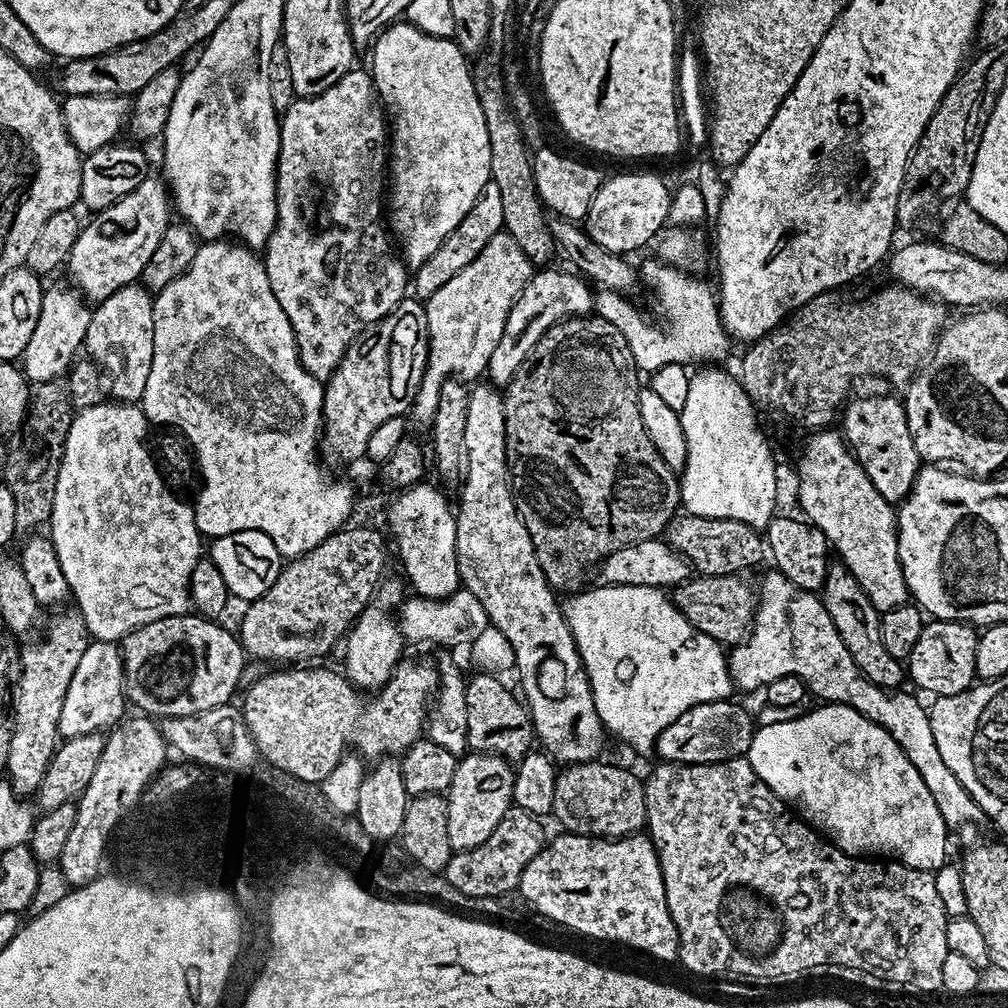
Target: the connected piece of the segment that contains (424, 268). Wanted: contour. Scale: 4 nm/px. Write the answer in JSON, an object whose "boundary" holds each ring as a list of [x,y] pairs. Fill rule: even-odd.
{"boundary":[[[489,182],[474,206],[470,206],[466,218],[462,218],[462,222],[458,222],[458,226],[444,239],[442,246],[438,246],[438,250],[434,250],[434,254],[420,268],[415,269],[410,280],[415,299],[427,302],[437,290],[442,290],[442,286],[446,286],[446,282],[450,282],[454,274],[466,270],[466,266],[470,266],[470,262],[474,262],[474,258],[478,258],[478,254],[486,250],[486,242],[490,242],[490,238],[494,238],[494,234],[501,232],[503,227],[502,193],[496,184]]]}

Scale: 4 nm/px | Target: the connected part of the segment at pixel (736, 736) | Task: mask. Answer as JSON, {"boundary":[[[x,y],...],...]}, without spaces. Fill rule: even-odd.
{"boundary":[[[731,699],[715,700],[686,710],[660,735],[654,749],[659,759],[673,764],[717,764],[723,760],[734,760],[747,753],[754,720],[740,704],[732,704]]]}

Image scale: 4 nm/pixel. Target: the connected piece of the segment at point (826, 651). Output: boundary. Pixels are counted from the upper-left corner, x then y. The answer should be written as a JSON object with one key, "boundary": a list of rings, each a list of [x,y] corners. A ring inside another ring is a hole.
{"boundary":[[[770,570],[765,574],[760,588],[758,584],[756,615],[752,618],[752,627],[746,639],[727,653],[726,659],[728,661],[728,677],[739,691],[740,688],[744,692],[756,692],[759,688],[761,691],[767,689],[768,684],[778,678],[797,676],[804,683],[805,689],[811,695],[813,692],[817,696],[817,701],[845,704],[858,710],[858,714],[870,718],[870,722],[874,722],[892,733],[894,742],[898,742],[898,746],[904,751],[906,758],[910,758],[914,770],[918,770],[918,774],[922,774],[922,782],[926,782],[926,790],[930,790],[930,794],[934,794],[934,802],[949,830],[968,828],[971,824],[982,820],[982,813],[974,802],[974,798],[962,786],[962,782],[958,782],[958,778],[954,778],[954,770],[950,770],[950,766],[946,766],[946,762],[942,762],[942,754],[938,754],[938,742],[934,742],[934,730],[930,730],[928,708],[920,705],[914,697],[907,696],[904,690],[891,692],[879,688],[877,684],[864,677],[862,670],[858,670],[854,658],[850,658],[850,650],[846,650],[846,642],[842,642],[834,622],[830,622],[830,614],[826,610],[823,599],[817,593],[800,589],[781,572]]]}

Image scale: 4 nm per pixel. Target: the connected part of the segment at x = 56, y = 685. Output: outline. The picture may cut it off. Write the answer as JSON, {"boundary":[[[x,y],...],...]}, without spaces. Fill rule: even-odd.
{"boundary":[[[57,611],[57,616],[49,622],[48,629],[44,632],[44,640],[20,652],[22,678],[14,702],[16,726],[10,738],[6,769],[11,789],[20,798],[35,797],[39,793],[48,764],[57,752],[62,702],[70,686],[70,678],[74,678],[74,670],[78,670],[82,654],[86,654],[90,647],[90,637],[84,620],[79,611],[71,611]]]}

